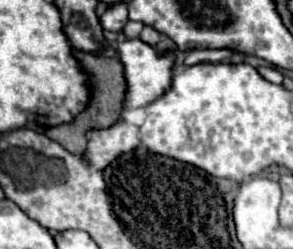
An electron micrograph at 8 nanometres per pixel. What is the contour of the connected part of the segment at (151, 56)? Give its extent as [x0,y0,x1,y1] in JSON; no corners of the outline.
[118,39,172,126]

